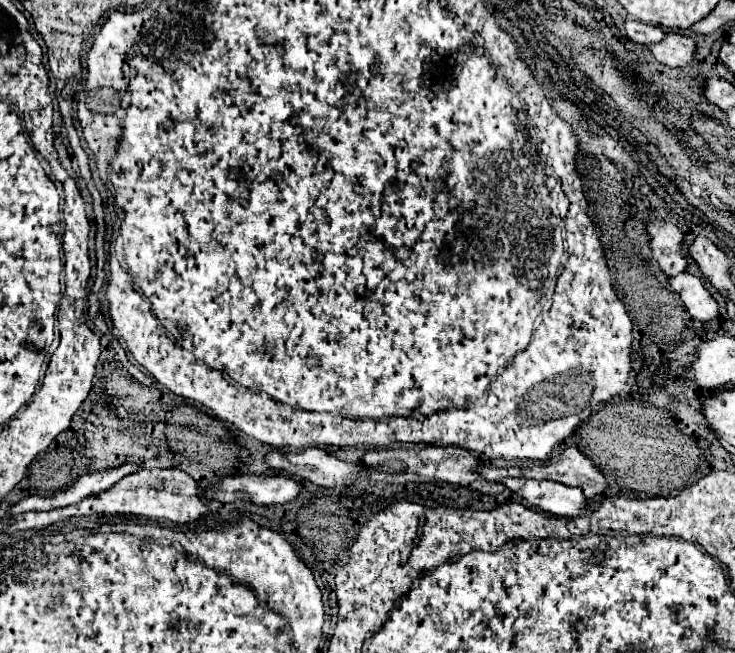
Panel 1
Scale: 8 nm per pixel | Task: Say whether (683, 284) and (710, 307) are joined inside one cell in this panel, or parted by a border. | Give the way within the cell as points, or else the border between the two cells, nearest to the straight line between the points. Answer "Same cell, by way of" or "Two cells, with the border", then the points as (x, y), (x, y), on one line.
Same cell, by way of (699, 293)

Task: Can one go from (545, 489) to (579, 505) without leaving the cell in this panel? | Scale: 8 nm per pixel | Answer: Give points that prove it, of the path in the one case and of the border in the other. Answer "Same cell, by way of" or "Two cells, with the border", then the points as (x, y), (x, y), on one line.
Same cell, by way of (564, 494)

